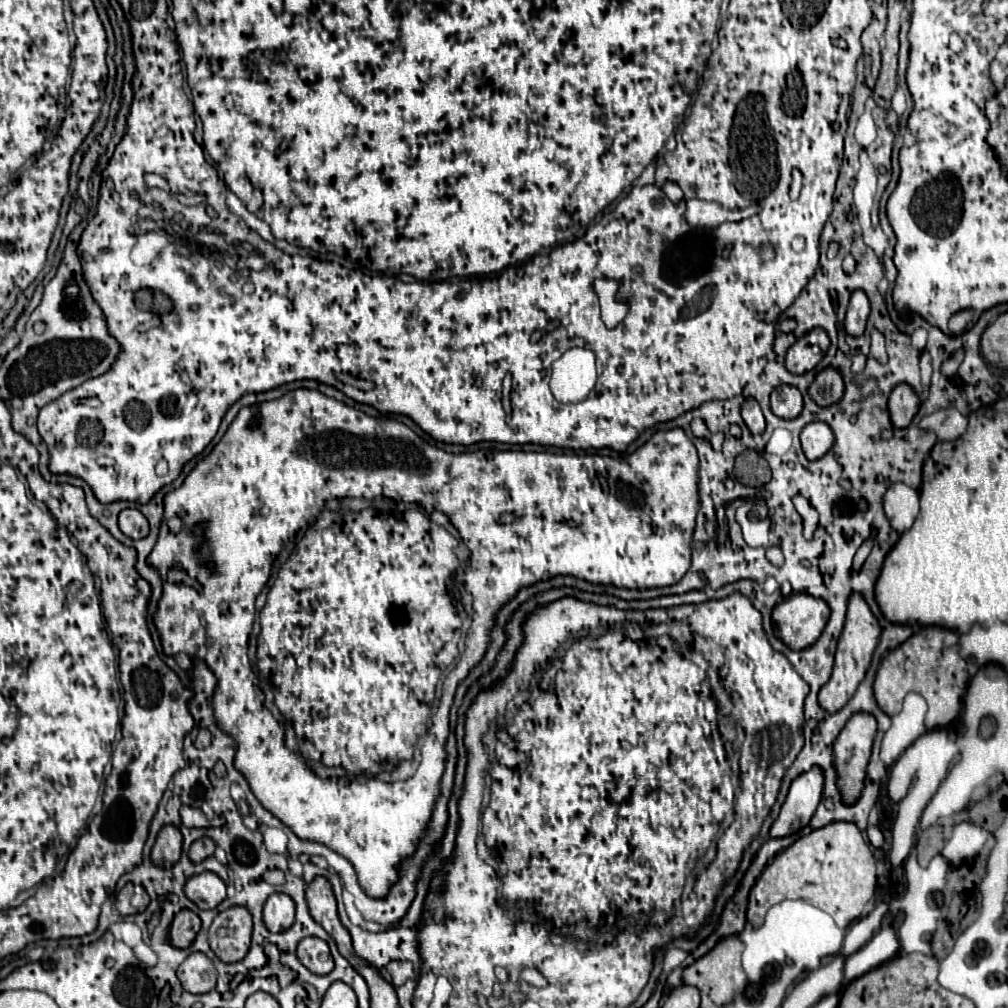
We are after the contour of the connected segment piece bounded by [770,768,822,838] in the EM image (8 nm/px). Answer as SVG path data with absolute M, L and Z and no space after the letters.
M812 768L810 772L800 774L790 784L786 802L782 804L782 810L770 828L770 838L790 836L802 830L810 822L810 816L814 814L814 808L818 806L820 798L822 798L822 770Z

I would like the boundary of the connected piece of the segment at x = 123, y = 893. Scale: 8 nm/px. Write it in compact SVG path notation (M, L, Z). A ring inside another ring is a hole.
M128 882L128 884L118 892L118 896L116 896L116 908L118 908L118 912L120 912L122 916L130 916L130 914L136 914L136 912L138 912L138 910L132 908L132 904L130 904L132 894L134 894L134 886Z

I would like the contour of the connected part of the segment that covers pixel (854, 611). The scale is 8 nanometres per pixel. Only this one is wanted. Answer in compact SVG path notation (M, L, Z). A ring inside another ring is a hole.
M852 594L850 598L850 604L848 604L848 612L846 612L846 622L844 622L844 630L842 630L842 636L838 640L838 648L836 648L836 662L834 662L834 672L830 676L830 680L820 688L818 692L818 702L820 706L834 714L838 712L856 692L858 684L864 680L866 676L866 670L870 666L870 660L872 660L872 652L878 644L878 638L880 638L880 626L878 626L878 620L874 618L874 614L870 612L868 604L862 600L862 596L858 594Z

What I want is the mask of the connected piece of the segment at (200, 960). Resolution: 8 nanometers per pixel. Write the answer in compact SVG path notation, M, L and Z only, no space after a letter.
M192 952L180 964L178 980L182 982L184 990L192 994L206 994L216 986L216 968L202 952Z

